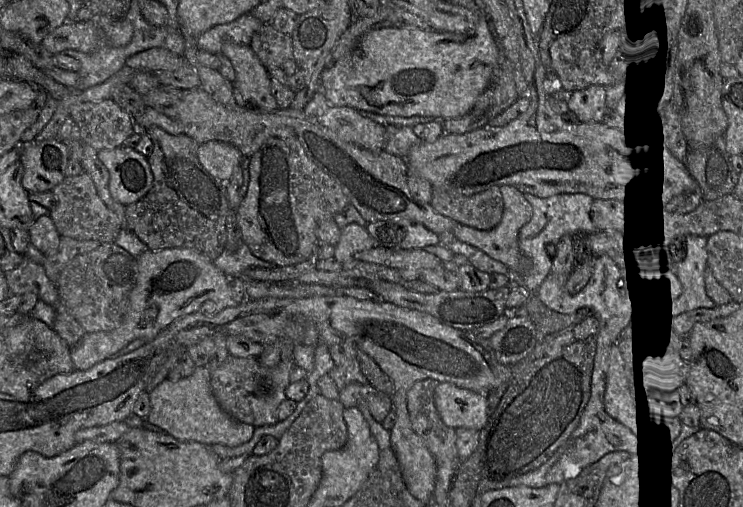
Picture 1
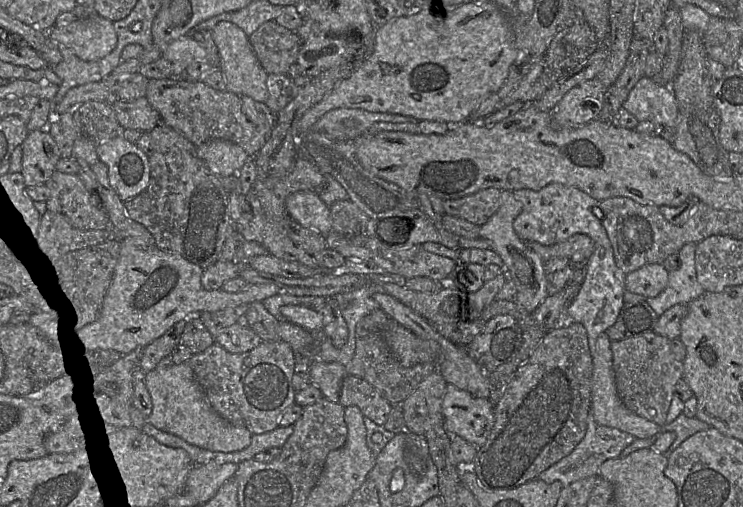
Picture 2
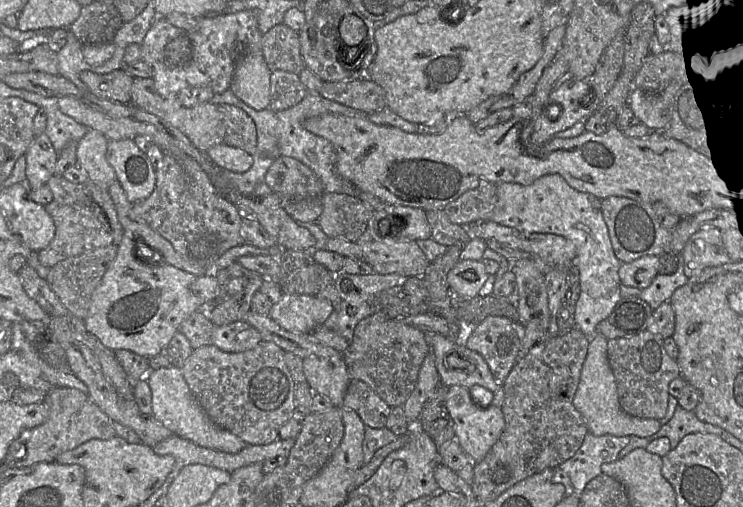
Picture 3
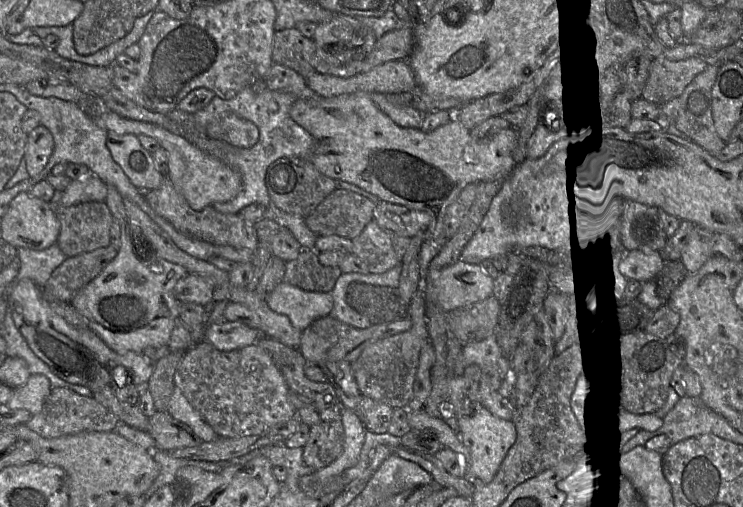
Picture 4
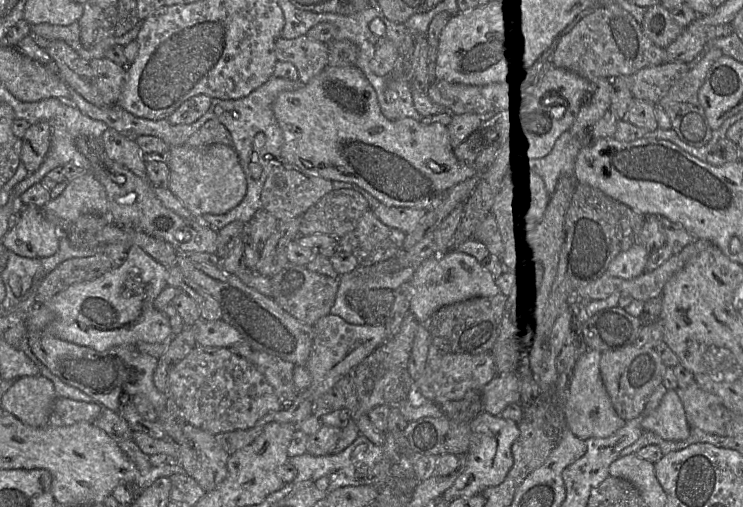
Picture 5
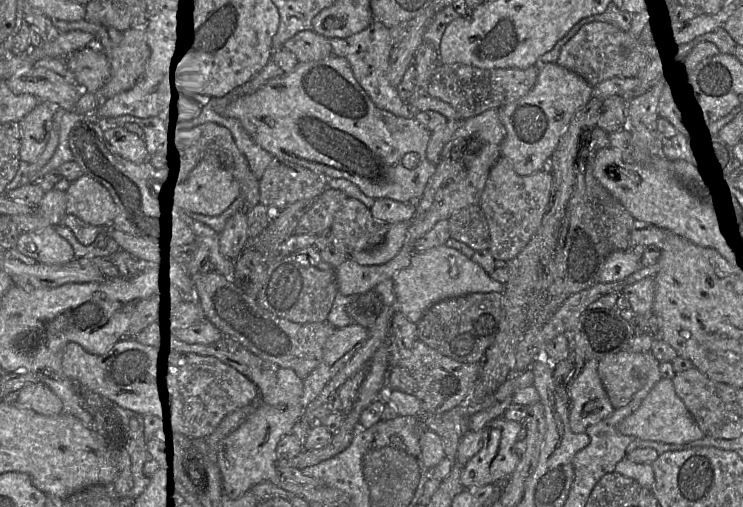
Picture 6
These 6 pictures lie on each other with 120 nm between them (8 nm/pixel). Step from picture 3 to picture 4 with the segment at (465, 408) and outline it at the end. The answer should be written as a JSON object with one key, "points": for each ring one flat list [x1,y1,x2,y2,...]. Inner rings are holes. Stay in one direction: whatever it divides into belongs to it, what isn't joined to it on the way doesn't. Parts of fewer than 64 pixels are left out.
{"points":[[477,402,476,410,472,415,458,418,459,436,467,447,471,462,468,468,468,476,484,483,491,482,497,474,509,449,517,438,517,428,512,419,500,418,491,413,481,403]]}

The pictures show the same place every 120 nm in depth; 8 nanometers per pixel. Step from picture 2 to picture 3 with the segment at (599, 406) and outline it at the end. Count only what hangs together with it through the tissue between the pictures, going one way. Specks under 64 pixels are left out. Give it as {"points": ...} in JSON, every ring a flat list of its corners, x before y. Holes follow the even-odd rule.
{"points":[[599,333,594,338,589,339,588,353,582,366,580,381,573,399,573,404,583,416,588,431,596,436,611,434,614,436,636,435,639,437,648,437,658,432,662,426,660,420,632,416,621,408,616,379,607,355,609,340]]}

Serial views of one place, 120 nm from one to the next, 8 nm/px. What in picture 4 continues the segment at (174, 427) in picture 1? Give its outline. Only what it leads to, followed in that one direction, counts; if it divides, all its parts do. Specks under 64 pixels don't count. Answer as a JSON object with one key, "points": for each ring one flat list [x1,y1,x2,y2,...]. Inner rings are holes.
{"points":[[176,386,169,400,167,412,175,420,189,426,202,441,211,442,218,438,213,428,203,419,201,414]]}

